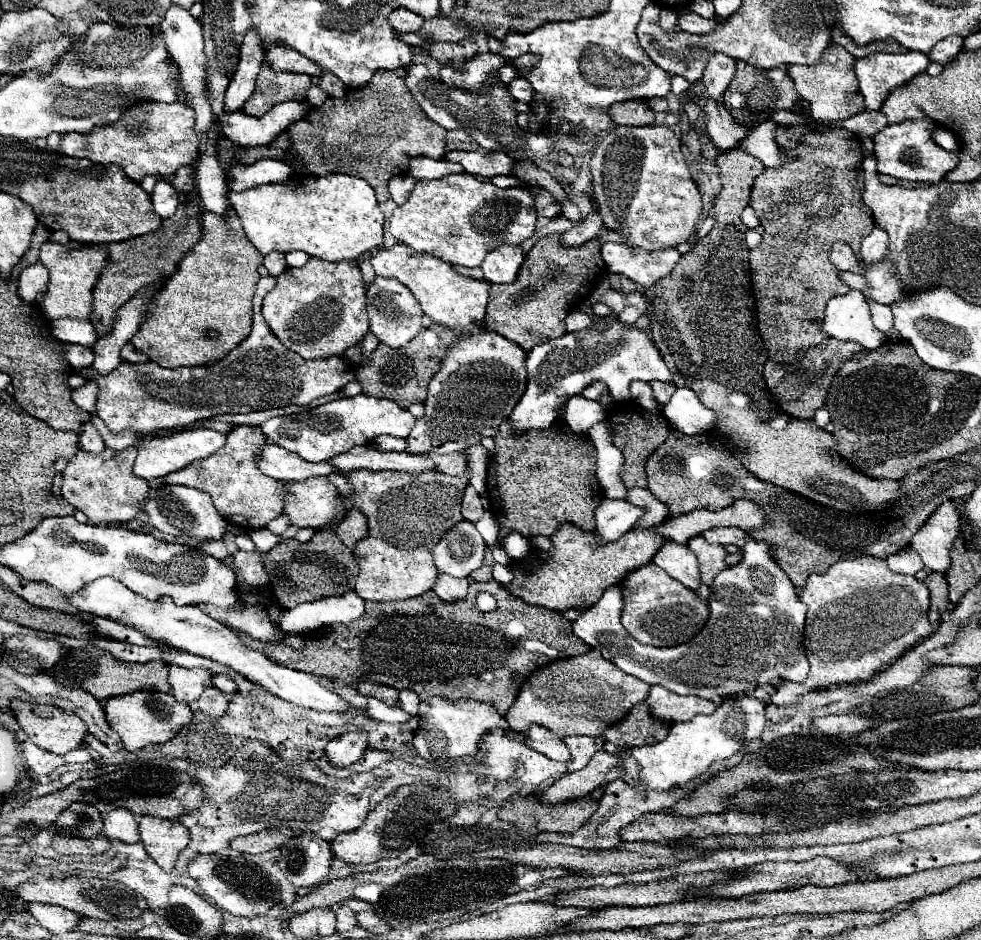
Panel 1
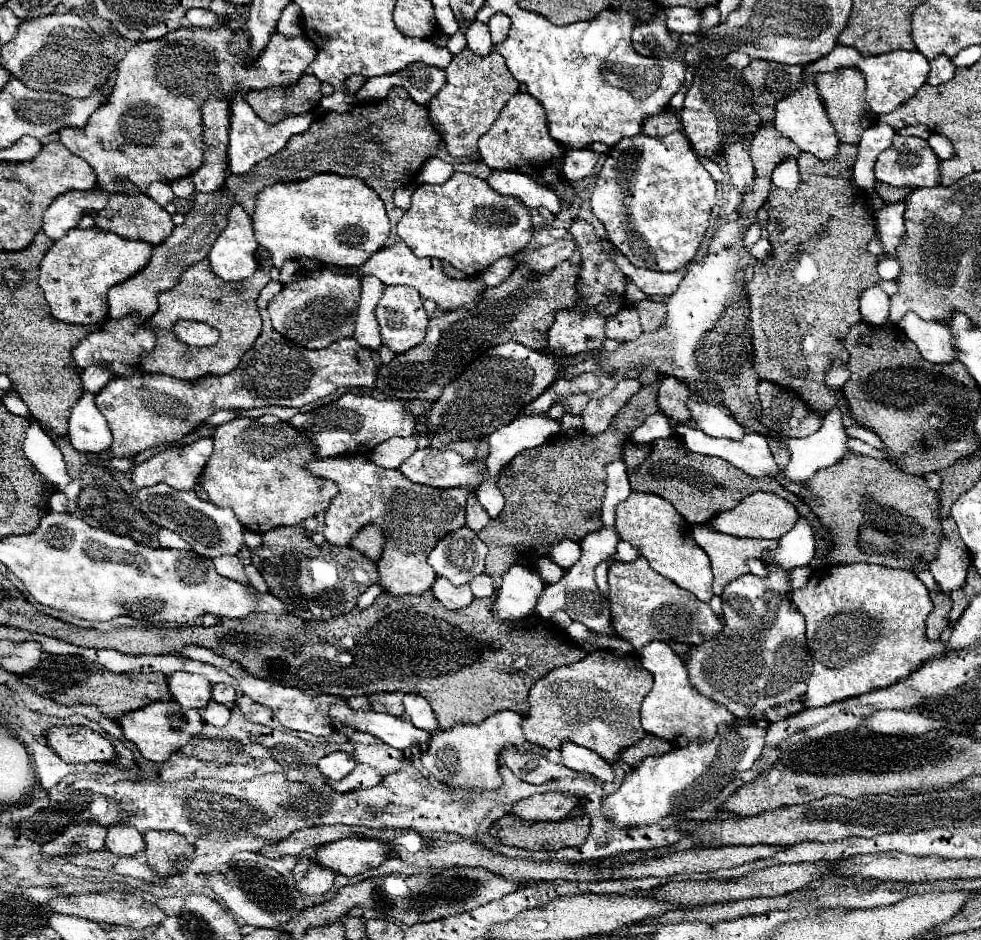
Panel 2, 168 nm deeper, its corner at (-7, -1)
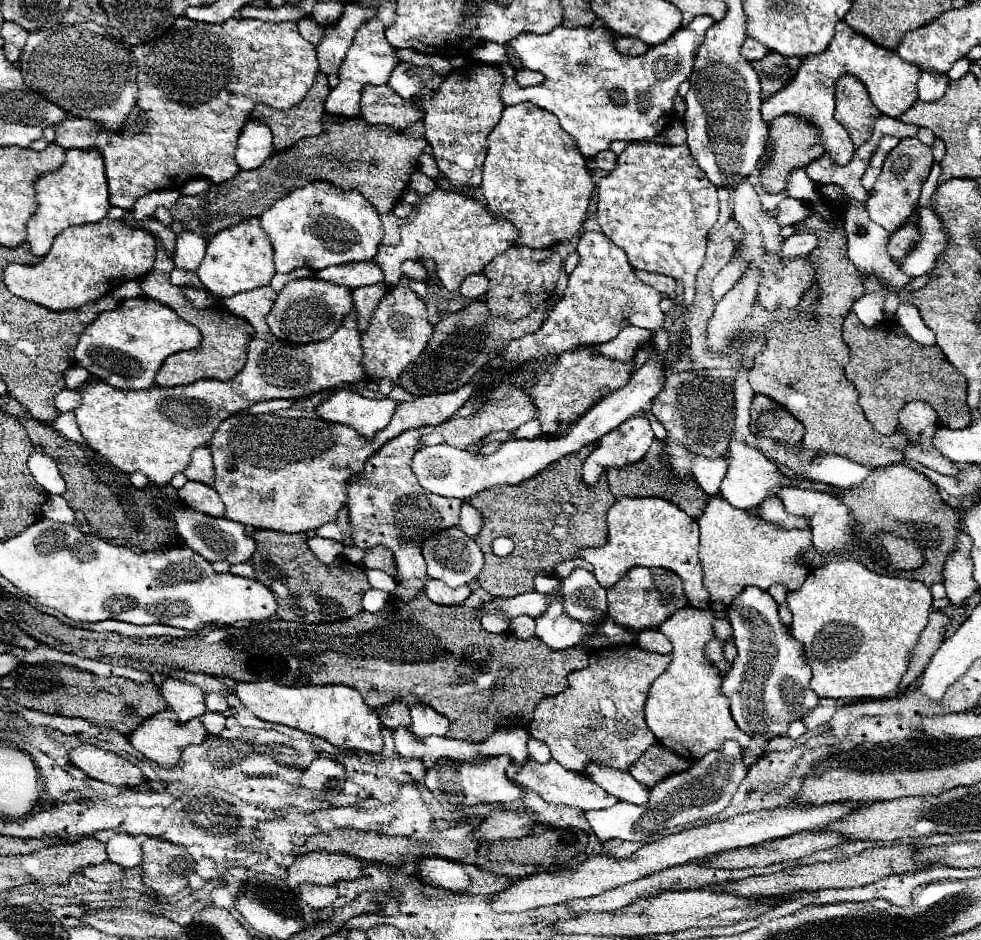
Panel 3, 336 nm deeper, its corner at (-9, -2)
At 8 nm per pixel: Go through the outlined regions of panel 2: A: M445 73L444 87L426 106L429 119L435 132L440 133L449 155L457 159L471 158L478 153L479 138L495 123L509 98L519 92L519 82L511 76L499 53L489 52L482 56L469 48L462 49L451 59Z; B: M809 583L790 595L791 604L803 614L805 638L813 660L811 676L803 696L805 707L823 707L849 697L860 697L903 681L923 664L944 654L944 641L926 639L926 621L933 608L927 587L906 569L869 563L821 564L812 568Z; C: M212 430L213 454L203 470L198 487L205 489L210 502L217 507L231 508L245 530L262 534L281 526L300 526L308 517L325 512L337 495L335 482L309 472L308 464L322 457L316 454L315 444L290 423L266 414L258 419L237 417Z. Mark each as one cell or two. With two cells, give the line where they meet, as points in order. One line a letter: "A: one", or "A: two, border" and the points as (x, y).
A: one
B: one
C: one

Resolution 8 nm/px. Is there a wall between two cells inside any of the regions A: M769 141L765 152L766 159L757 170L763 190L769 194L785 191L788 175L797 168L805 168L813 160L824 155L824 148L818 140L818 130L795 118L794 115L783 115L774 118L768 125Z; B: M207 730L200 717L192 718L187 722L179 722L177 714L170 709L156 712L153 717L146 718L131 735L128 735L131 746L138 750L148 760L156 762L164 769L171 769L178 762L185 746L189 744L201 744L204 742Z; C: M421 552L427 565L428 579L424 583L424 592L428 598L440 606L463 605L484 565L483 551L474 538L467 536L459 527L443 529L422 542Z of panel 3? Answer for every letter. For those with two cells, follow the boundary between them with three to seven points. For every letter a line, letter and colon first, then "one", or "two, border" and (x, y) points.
A: one
B: one
C: two, border (428, 579), (440, 579), (450, 587), (458, 587), (463, 584), (470, 585)

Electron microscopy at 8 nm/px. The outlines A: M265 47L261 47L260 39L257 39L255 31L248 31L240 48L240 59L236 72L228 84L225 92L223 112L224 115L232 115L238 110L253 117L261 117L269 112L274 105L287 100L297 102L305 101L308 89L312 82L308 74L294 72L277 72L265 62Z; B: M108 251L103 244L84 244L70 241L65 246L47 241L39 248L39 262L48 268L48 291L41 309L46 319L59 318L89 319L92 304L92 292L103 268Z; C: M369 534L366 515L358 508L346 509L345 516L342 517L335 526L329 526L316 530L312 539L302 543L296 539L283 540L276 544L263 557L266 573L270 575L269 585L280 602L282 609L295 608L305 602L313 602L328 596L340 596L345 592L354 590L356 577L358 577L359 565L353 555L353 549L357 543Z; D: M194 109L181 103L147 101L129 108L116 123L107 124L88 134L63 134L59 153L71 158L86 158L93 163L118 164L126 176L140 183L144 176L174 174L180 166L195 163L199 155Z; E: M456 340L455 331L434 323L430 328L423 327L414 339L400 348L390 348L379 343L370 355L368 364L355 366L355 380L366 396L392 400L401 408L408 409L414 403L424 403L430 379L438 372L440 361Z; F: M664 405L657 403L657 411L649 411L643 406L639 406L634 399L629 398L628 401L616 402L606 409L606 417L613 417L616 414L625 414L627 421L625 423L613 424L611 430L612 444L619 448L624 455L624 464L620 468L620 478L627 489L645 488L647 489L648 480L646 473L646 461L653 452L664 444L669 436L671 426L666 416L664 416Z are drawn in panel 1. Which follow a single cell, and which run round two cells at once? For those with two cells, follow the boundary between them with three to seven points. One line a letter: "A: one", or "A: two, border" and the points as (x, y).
A: two, border (264, 62), (257, 73), (253, 91), (243, 104), (242, 110)
B: one
C: two, border (333, 527), (337, 537), (352, 549)
D: one
E: one
F: one

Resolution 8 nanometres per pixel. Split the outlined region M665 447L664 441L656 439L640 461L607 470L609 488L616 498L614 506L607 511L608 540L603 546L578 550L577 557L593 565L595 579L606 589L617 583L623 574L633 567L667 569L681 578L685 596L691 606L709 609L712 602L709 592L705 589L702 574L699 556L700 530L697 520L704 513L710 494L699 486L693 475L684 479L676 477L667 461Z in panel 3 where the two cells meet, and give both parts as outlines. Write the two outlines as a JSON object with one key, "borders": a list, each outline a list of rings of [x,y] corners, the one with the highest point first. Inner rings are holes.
{"borders":[[[[654,440],[651,447],[647,450],[645,457],[640,461],[632,462],[627,466],[612,468],[607,470],[607,480],[609,488],[616,499],[624,497],[656,497],[672,502],[678,506],[688,516],[694,520],[698,520],[703,515],[707,503],[710,499],[710,494],[707,494],[697,479],[690,475],[688,478],[681,479],[676,477],[672,466],[665,454],[665,443],[662,440]]],[[[656,497],[618,498],[607,511],[608,540],[600,547],[578,550],[577,557],[593,565],[597,582],[609,589],[633,567],[664,568],[679,575],[691,606],[709,609],[711,599],[705,589],[699,556],[700,530],[697,520],[678,506]]]]}

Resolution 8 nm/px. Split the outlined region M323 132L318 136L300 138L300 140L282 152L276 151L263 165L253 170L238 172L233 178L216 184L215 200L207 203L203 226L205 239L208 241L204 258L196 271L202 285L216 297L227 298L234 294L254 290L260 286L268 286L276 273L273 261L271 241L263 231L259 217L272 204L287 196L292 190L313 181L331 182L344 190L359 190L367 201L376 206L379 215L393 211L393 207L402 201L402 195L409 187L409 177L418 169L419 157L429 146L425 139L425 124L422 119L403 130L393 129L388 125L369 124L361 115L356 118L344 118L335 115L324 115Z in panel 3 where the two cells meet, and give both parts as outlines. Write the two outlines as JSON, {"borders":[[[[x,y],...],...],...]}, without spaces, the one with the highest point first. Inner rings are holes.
{"borders":[[[[325,114],[322,127],[323,132],[318,136],[300,138],[291,148],[276,151],[259,168],[240,171],[233,178],[216,184],[215,200],[207,203],[203,216],[204,240],[211,240],[220,230],[229,229],[242,220],[260,217],[277,200],[313,181],[331,182],[344,190],[359,190],[376,206],[379,215],[392,212],[409,187],[409,177],[418,169],[419,157],[430,145],[425,139],[423,120],[396,130],[388,125],[369,124],[361,115],[344,118]]],[[[259,217],[242,220],[241,223],[220,230],[212,236],[196,271],[202,285],[220,299],[268,286],[275,273],[273,248]]]]}

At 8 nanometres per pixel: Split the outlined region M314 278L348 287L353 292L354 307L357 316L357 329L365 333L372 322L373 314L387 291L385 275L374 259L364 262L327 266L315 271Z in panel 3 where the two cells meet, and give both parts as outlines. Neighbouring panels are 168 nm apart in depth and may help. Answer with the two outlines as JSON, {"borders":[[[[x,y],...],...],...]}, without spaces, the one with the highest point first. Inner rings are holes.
{"borders":[[[[371,259],[364,262],[327,266],[315,271],[314,278],[325,280],[333,285],[348,287],[352,291],[377,284],[377,282],[384,282],[385,275],[382,273],[381,266],[377,265],[377,261]]],[[[384,282],[352,290],[354,302],[352,311],[357,316],[357,329],[360,333],[365,333],[369,329],[375,309],[385,296],[386,291],[387,285]]]]}

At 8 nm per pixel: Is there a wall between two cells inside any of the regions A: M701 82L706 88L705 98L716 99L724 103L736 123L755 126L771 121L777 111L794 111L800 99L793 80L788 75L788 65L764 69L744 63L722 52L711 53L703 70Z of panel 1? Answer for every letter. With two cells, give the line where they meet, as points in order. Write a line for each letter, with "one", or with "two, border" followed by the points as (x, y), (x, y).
A: two, border (737, 61), (735, 63), (734, 75), (722, 94), (724, 102)

